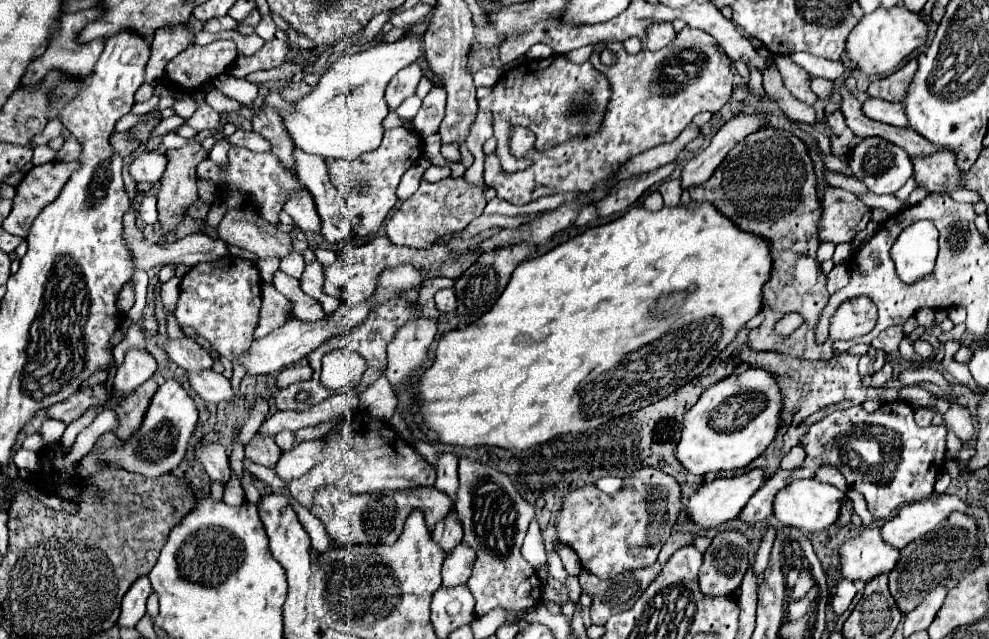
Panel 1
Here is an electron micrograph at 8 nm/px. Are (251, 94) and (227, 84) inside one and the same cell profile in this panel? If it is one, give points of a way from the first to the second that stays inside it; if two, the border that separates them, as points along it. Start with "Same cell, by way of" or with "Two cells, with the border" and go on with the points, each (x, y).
Same cell, by way of (239, 86)

